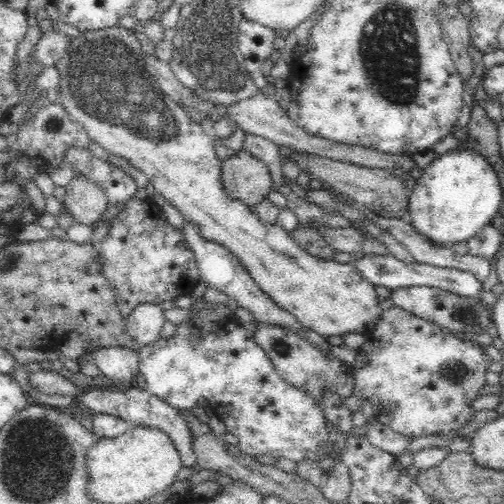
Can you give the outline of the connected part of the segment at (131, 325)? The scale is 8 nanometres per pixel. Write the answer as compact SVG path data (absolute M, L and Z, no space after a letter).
M149 303L134 308L125 319L125 326L128 335L140 348L155 342L169 330L164 311L160 306Z

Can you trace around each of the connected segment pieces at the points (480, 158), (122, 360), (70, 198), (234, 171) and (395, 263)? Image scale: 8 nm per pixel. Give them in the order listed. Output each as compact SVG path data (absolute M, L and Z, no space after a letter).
M457 148L439 154L430 165L423 168L409 194L406 212L410 217L410 225L414 225L424 239L445 247L452 243L465 243L479 230L490 225L501 204L502 185L492 164L476 149Z
M90 348L92 363L117 386L132 385L140 366L139 351L126 348Z
M74 177L65 186L62 208L76 223L92 225L102 218L108 208L108 199L102 187L86 177Z
M244 149L221 162L220 176L224 191L252 210L272 188L272 175L266 164Z
M390 252L384 255L362 255L359 256L354 263L358 272L374 285L380 285L390 290L397 288L406 288L413 286L429 286L434 288L441 288L442 290L454 293L462 297L483 298L484 292L482 283L472 275L470 272L458 270L456 268L442 268L439 266L432 266L431 264L406 263L402 260L396 259Z

